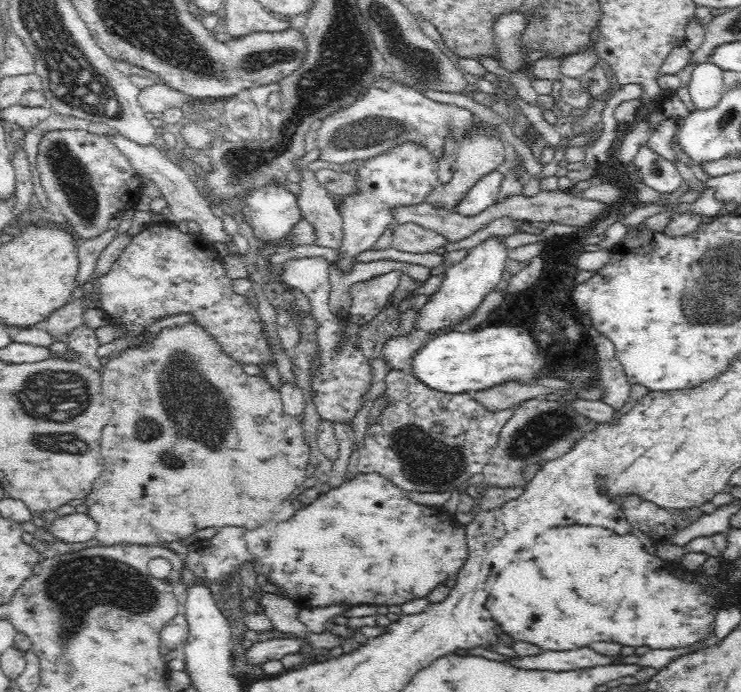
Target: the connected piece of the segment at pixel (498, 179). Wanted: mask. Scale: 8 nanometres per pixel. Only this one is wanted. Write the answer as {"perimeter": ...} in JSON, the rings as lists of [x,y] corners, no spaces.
{"perimeter":[[[496,167],[480,175],[460,197],[453,208],[461,214],[472,216],[482,212],[484,207],[493,203],[499,194],[500,184],[503,180],[502,172]]]}

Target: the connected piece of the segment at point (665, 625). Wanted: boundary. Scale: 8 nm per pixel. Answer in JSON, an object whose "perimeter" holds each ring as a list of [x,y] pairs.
{"perimeter":[[[572,524],[572,526],[554,526],[550,530],[546,530],[544,534],[538,534],[538,538],[534,540],[534,548],[522,556],[516,554],[516,562],[510,562],[498,576],[496,580],[486,581],[484,589],[488,592],[485,607],[491,614],[491,617],[497,622],[497,626],[502,630],[506,640],[524,640],[540,646],[546,650],[573,649],[574,647],[589,646],[592,641],[616,639],[620,641],[621,647],[631,647],[637,652],[643,650],[676,650],[689,649],[691,652],[694,646],[704,641],[716,641],[716,619],[717,611],[716,602],[712,602],[712,598],[702,596],[694,590],[694,586],[690,584],[682,584],[676,578],[668,576],[664,564],[658,558],[650,558],[646,554],[644,546],[641,548],[642,542],[632,533],[617,534],[608,528],[600,528],[600,526],[583,526],[582,524]]]}

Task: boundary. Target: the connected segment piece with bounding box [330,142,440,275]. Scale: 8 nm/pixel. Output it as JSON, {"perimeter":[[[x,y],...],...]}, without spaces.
{"perimeter":[[[409,142],[359,164],[355,181],[360,190],[341,197],[339,205],[340,217],[342,217],[341,241],[338,248],[340,254],[336,254],[336,260],[330,264],[332,275],[335,274],[334,268],[337,272],[346,272],[362,252],[374,248],[376,240],[386,232],[390,223],[395,222],[390,215],[389,208],[392,205],[423,201],[425,192],[440,182],[438,164],[438,158],[434,158],[423,148]]]}

